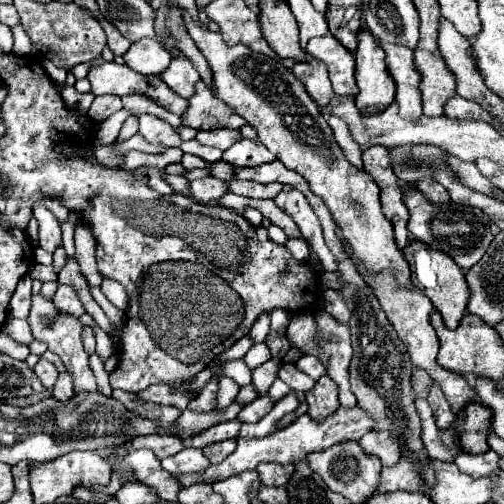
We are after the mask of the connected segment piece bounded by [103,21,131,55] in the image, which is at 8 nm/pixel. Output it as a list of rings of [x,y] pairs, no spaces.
[[[103,21],[103,29],[107,33],[107,41],[109,41],[107,45],[113,51],[113,55],[123,55],[131,47],[131,41],[125,39],[125,37],[121,37],[119,31],[109,21]]]

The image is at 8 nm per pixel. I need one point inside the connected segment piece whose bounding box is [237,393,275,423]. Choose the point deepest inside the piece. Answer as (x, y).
(260, 407)

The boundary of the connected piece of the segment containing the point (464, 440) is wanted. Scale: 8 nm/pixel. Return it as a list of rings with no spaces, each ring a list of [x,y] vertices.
[[[469,403],[463,417],[457,419],[457,433],[461,439],[461,449],[467,453],[489,451],[489,407],[481,403]]]

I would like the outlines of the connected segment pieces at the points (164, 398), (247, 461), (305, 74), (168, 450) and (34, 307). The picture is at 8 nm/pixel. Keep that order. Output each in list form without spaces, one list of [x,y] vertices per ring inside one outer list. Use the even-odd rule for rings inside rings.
[[[151,385],[149,389],[139,392],[138,396],[141,401],[149,401],[149,403],[157,403],[157,405],[175,405],[181,411],[187,409],[187,405],[189,405],[187,395],[181,395],[167,385]]]
[[[339,407],[333,415],[329,415],[329,419],[325,419],[325,423],[313,423],[313,419],[309,419],[309,415],[301,415],[293,425],[289,425],[287,429],[275,431],[263,439],[237,439],[237,449],[219,465],[211,465],[205,473],[191,473],[191,475],[177,475],[183,487],[189,487],[193,483],[215,483],[219,479],[227,479],[231,475],[243,473],[243,471],[251,471],[255,469],[259,463],[263,461],[275,461],[281,465],[287,463],[297,463],[297,459],[305,459],[305,455],[313,453],[313,451],[325,451],[327,447],[341,443],[341,441],[349,441],[349,439],[361,439],[361,435],[369,433],[373,429],[373,419],[369,419],[369,415],[361,409],[361,407]]]
[[[319,59],[297,63],[293,67],[293,75],[305,85],[307,93],[319,107],[325,107],[329,103],[329,99],[333,99],[335,91],[331,87],[327,67]]]
[[[139,435],[133,439],[133,447],[149,447],[159,459],[165,459],[169,455],[177,455],[177,451],[183,449],[181,439],[173,439],[173,435]]]
[[[35,295],[31,299],[31,311],[29,311],[27,321],[29,321],[33,337],[39,339],[39,341],[45,341],[49,345],[49,349],[61,357],[61,361],[65,363],[67,371],[73,375],[75,395],[81,393],[81,391],[87,391],[87,393],[97,391],[97,383],[95,383],[95,377],[93,377],[93,373],[91,373],[91,369],[87,365],[87,353],[85,353],[83,343],[81,343],[83,325],[79,323],[79,319],[73,317],[73,315],[59,313],[57,307],[53,305],[53,301],[49,301],[49,299],[41,297],[41,295]]]

